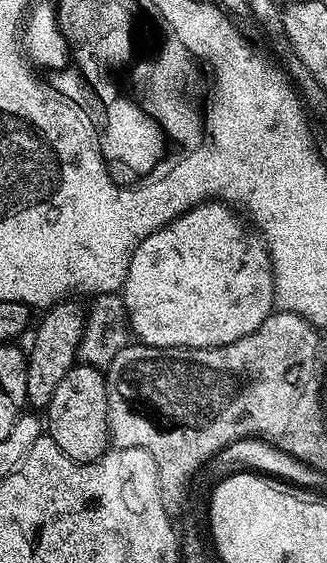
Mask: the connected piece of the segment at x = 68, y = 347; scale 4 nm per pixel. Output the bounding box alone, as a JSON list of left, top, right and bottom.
[26,301,86,409]

